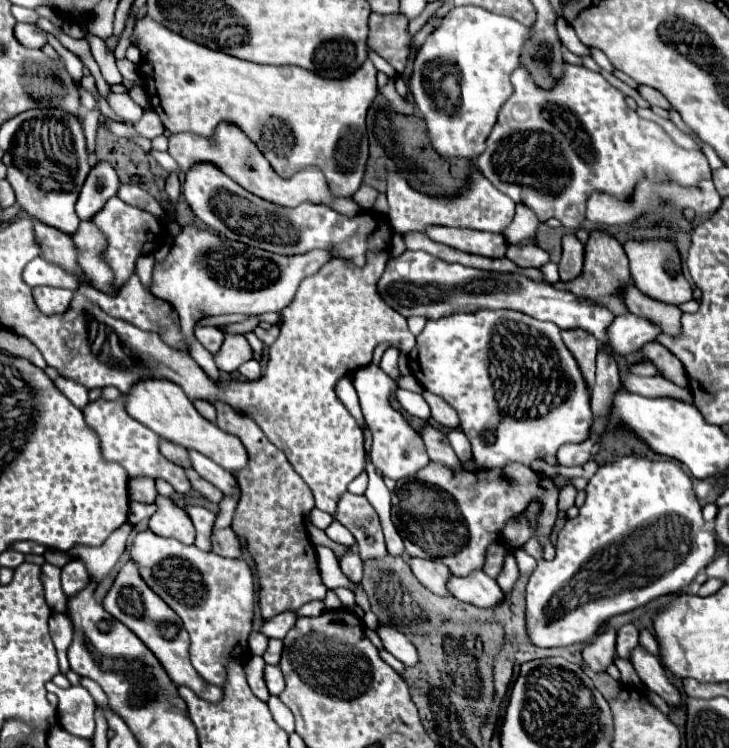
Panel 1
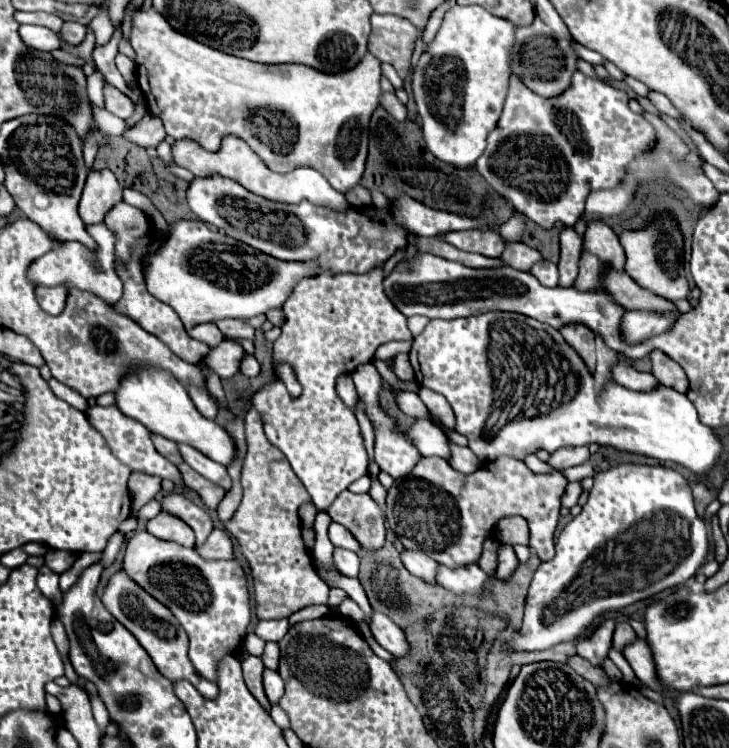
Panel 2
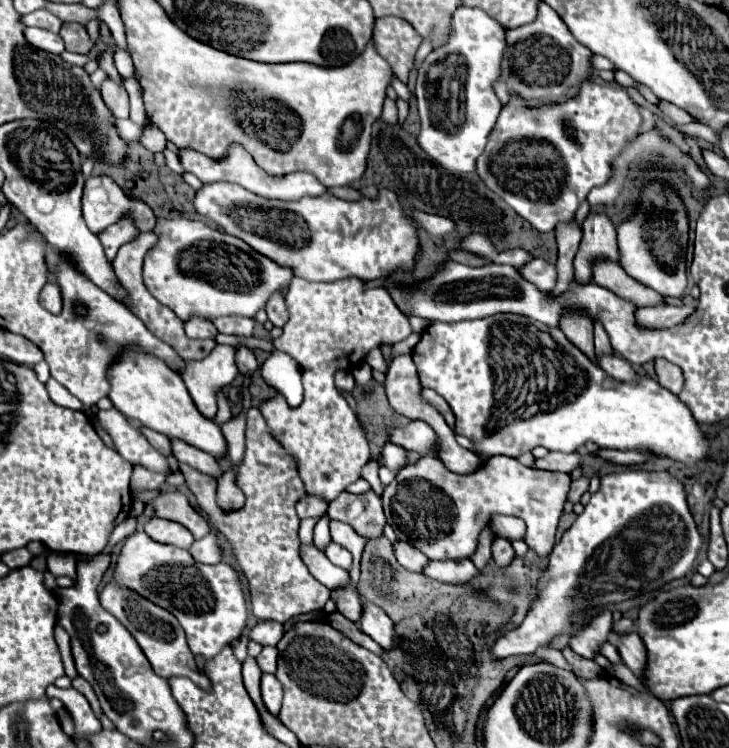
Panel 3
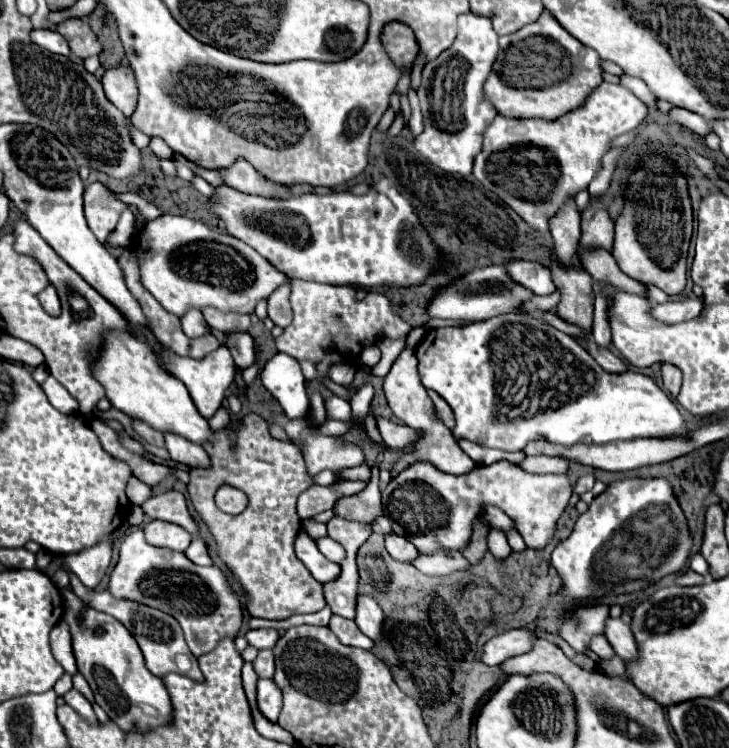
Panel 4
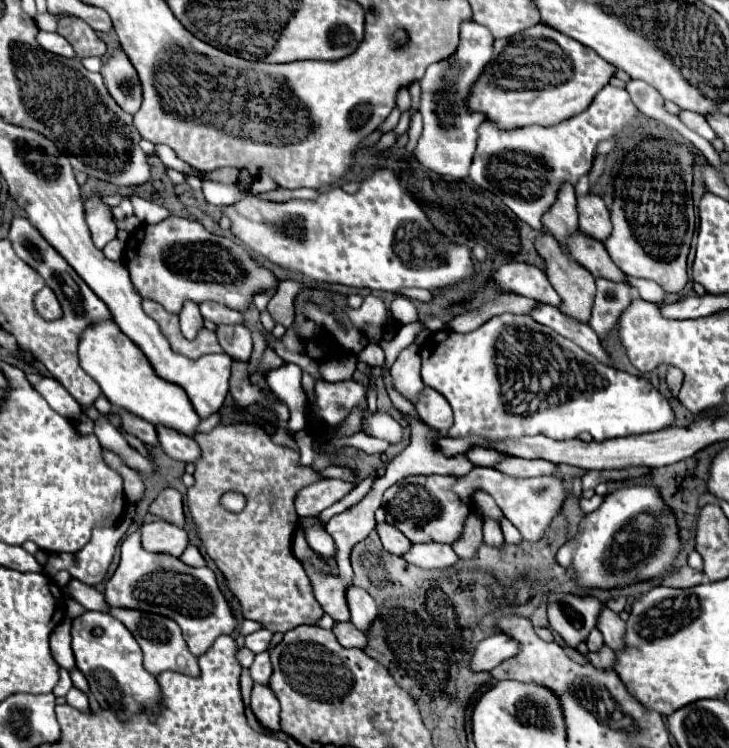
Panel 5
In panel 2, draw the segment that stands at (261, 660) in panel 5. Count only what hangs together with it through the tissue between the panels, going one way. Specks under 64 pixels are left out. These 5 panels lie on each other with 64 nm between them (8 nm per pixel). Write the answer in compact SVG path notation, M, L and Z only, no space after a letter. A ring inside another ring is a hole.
M266 644L264 654L260 656L262 662L264 662L264 668L276 670L276 668L278 668L278 656L280 656L280 648L278 648L278 644Z

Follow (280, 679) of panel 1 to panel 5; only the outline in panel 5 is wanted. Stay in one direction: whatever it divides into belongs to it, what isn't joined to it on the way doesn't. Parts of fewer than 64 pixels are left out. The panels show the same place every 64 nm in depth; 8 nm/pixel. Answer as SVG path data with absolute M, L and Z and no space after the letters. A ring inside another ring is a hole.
M254 684L250 696L250 708L262 728L266 728L268 732L282 732L278 718L280 702L276 700L276 696L272 696L272 692L268 692L266 684Z

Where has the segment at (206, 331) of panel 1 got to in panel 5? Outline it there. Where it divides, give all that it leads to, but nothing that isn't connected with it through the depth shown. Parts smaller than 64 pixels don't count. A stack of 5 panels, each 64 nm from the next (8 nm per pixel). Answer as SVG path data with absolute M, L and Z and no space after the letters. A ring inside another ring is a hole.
M190 300L184 302L184 308L180 310L180 328L182 328L184 338L188 340L196 338L196 332L202 328L202 314L198 310L198 304Z

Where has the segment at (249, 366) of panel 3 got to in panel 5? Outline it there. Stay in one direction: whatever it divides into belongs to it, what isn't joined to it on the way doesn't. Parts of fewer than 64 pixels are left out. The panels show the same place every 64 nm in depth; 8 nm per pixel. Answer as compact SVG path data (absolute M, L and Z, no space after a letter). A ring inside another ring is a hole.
M220 324L216 326L216 336L228 356L242 362L250 360L252 336L244 324Z

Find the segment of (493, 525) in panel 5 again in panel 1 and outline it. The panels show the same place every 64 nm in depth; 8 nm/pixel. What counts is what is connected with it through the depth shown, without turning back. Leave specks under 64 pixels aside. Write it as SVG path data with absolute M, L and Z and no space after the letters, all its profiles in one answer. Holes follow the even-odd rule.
M508 552L508 556L504 558L504 564L502 564L502 570L500 574L496 576L496 582L500 584L502 592L510 592L514 582L518 578L518 564L516 564L516 558L512 552Z

